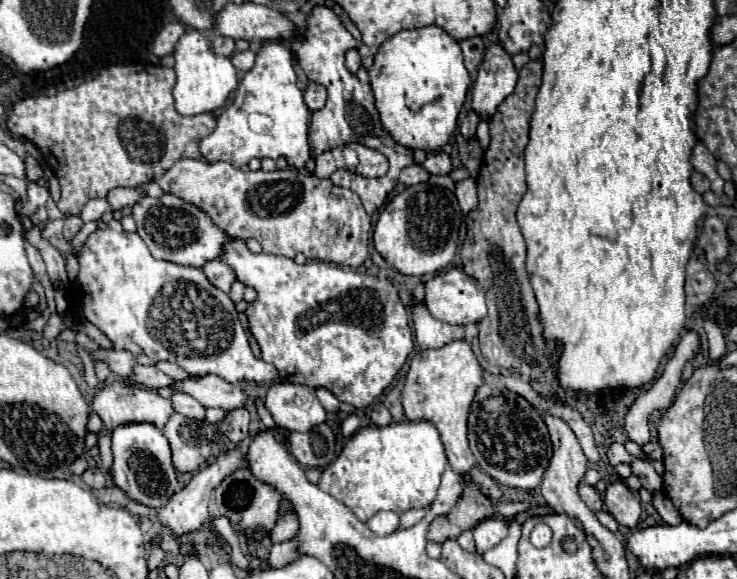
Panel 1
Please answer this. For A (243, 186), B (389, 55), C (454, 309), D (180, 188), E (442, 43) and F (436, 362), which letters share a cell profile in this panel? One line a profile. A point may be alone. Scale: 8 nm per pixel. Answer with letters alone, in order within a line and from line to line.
A D
B E
C
F

